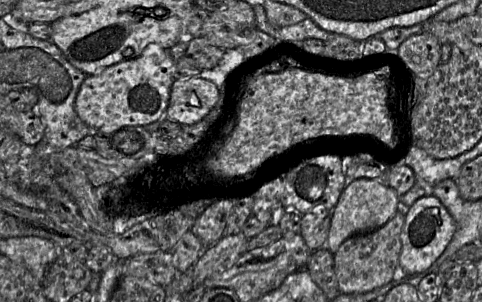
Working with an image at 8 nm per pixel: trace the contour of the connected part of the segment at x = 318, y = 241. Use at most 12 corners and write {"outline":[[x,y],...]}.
{"outline":[[332,210],[302,216],[300,234],[312,251],[325,246]]}

